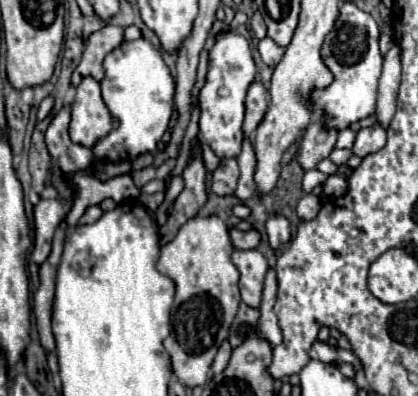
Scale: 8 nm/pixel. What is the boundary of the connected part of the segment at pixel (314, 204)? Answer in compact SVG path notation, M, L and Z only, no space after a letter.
M307 193L307 195L297 203L297 209L295 209L295 211L297 211L297 217L299 217L301 221L311 221L311 219L315 219L315 215L319 213L319 209L321 209L319 197Z

